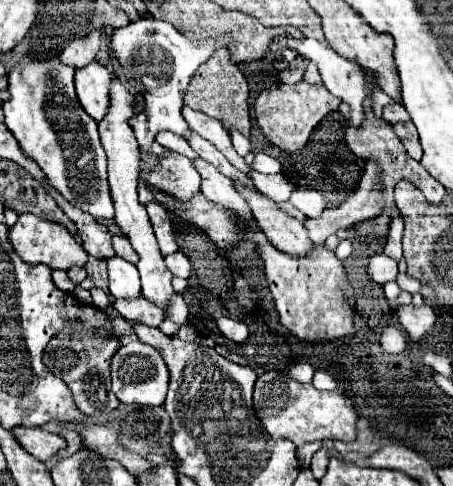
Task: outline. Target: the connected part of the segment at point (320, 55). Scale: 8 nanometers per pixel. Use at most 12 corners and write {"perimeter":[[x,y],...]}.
{"perimeter":[[302,39],[326,89],[360,127],[368,95],[360,67],[316,39]]}

